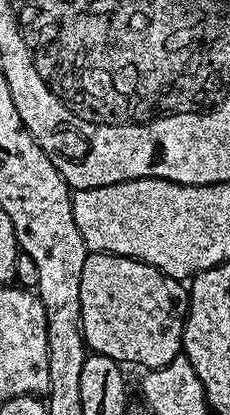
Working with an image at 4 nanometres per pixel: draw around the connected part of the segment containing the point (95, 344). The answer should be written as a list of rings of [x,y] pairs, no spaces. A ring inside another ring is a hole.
[[[90,252],[80,278],[82,329],[86,347],[119,362],[143,364],[143,369],[168,366],[182,352],[188,288],[158,268],[131,256]]]

